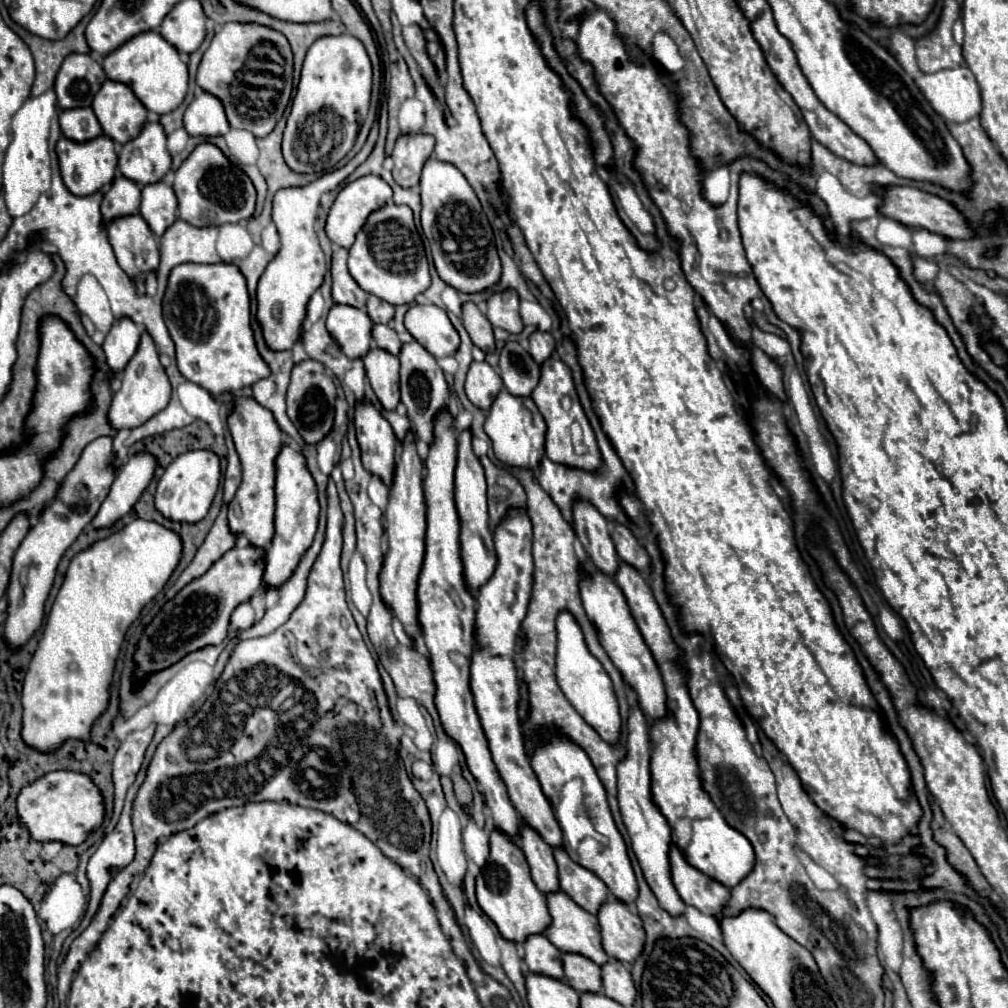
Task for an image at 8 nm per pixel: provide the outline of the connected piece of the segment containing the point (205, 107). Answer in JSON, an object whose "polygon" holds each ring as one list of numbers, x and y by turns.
{"polygon":[[199,92,187,106,183,126,189,136,225,136,231,130,221,100,209,92]]}

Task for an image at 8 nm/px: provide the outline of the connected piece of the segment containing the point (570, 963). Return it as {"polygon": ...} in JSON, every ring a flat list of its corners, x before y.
{"polygon":[[563,954,563,968,565,982,579,994,601,992,601,968,589,958,579,954]]}

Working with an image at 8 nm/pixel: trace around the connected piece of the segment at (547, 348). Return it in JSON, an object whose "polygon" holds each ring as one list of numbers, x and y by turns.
{"polygon":[[533,332,529,338,529,352,537,364,543,364,555,348,555,340,549,332]]}

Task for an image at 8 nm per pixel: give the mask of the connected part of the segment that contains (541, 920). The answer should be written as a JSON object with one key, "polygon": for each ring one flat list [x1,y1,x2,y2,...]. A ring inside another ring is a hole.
{"polygon":[[499,830,491,832,491,854,485,870,481,870,481,882,477,882,477,902,483,914,495,922,501,938,509,942,525,942,533,934,543,934,551,924,545,896,531,880,525,854,515,840]]}

